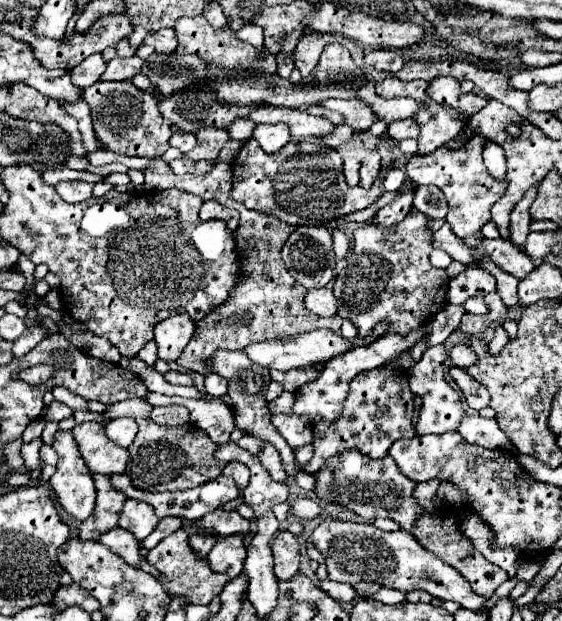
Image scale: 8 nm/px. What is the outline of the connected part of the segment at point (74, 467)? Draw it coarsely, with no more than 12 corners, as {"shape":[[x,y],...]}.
{"shape":[[57,431],[57,471],[49,479],[59,503],[85,521],[95,487],[71,431]]}

